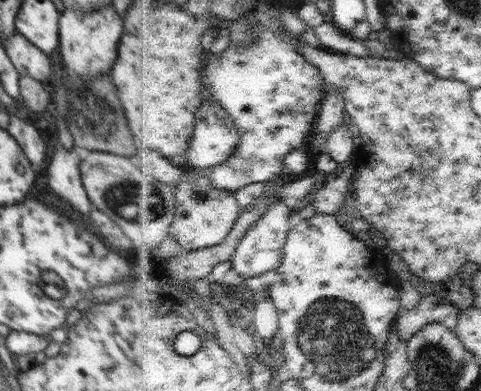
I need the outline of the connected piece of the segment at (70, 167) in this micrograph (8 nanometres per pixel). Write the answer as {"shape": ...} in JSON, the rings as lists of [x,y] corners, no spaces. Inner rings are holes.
{"shape":[[[62,145],[55,148],[51,166],[48,166],[48,188],[62,202],[66,202],[79,216],[84,216],[96,208],[88,198],[81,182],[79,165],[81,160],[74,147],[66,149]]]}

